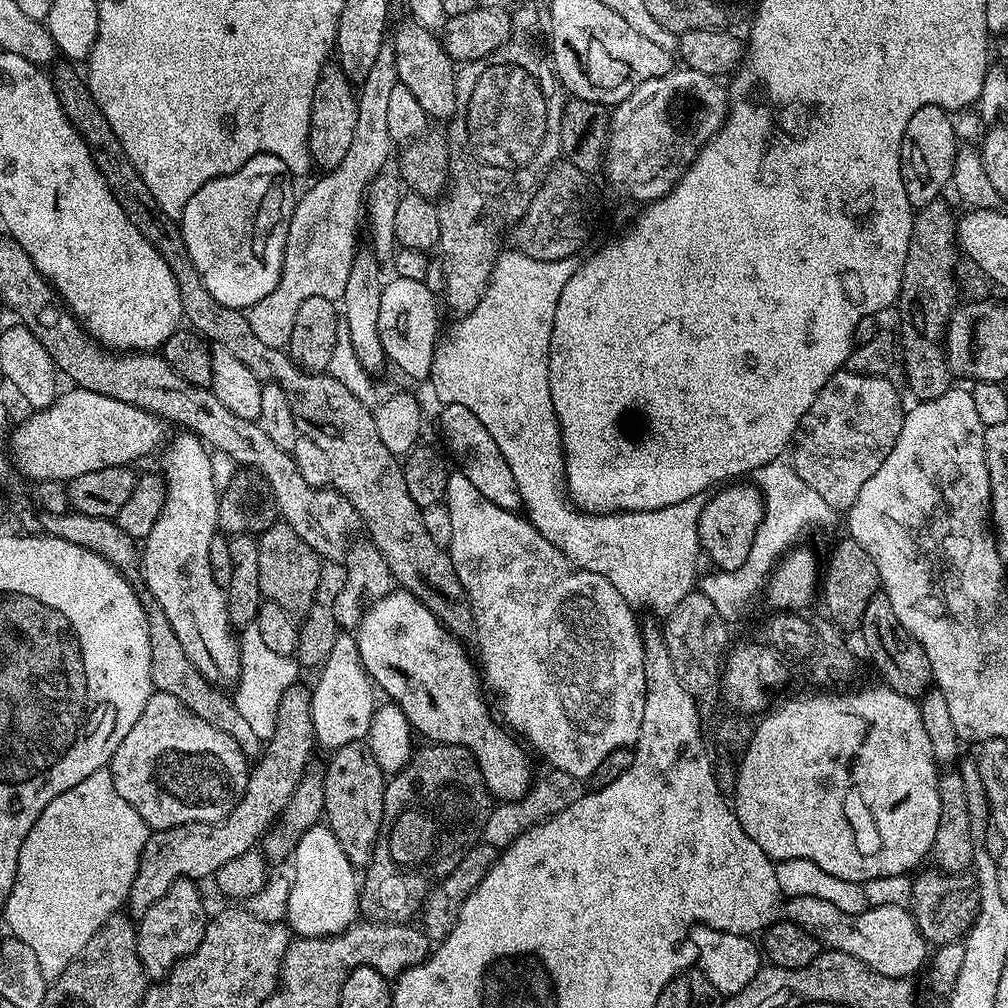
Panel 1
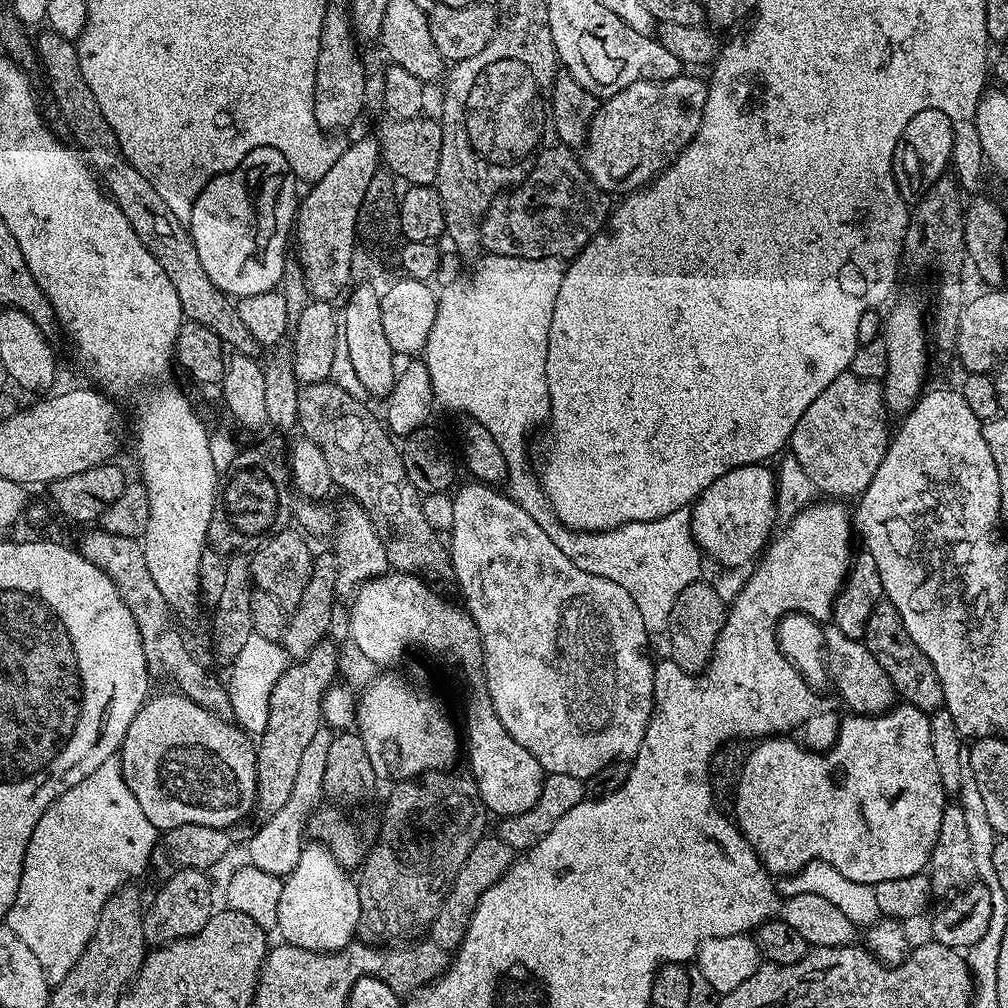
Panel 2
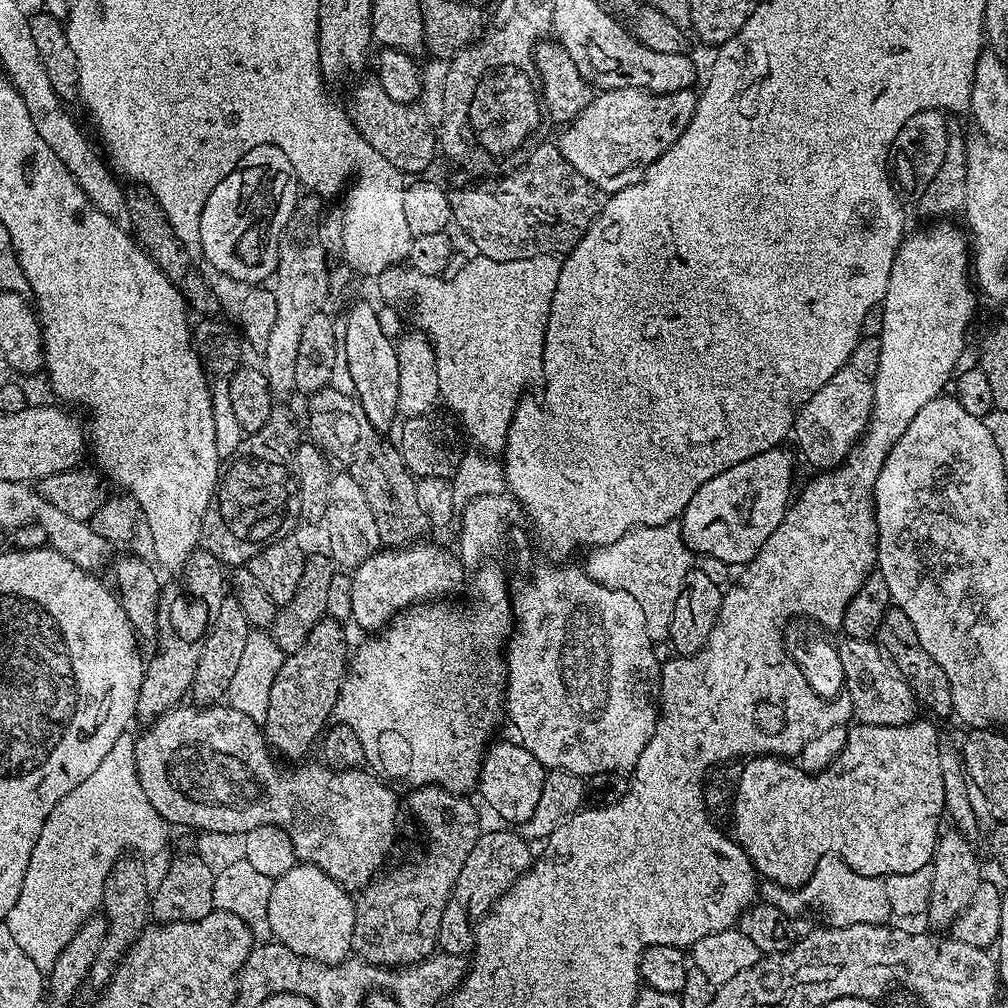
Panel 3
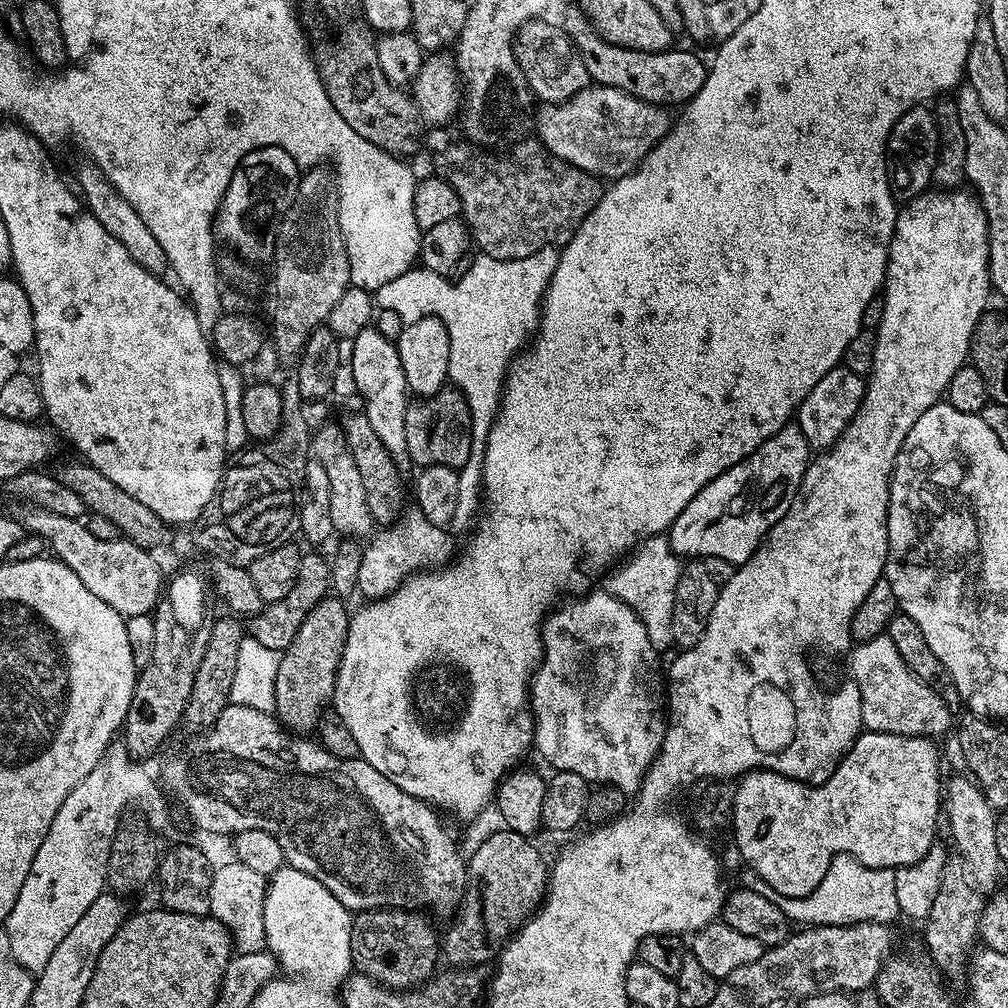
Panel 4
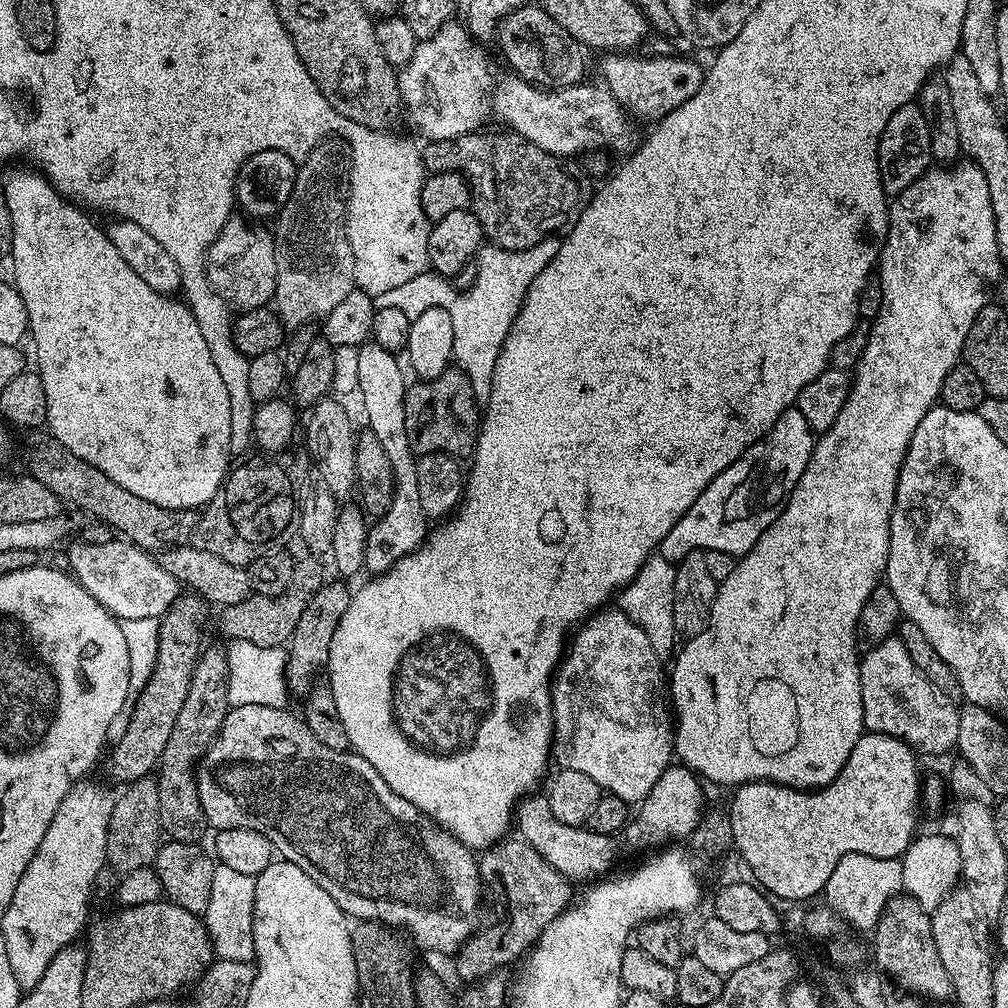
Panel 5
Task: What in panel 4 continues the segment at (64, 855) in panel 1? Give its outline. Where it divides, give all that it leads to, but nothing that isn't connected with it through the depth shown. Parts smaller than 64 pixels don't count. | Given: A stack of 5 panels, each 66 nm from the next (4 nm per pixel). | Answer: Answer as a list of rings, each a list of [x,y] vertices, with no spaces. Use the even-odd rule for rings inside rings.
[[[123,739],[113,740],[98,766],[94,766],[94,770],[90,770],[90,774],[86,774],[86,778],[82,778],[82,782],[78,782],[78,786],[74,786],[70,794],[66,794],[66,802],[58,806],[58,814],[54,814],[54,822],[50,822],[50,830],[46,830],[46,838],[42,838],[42,846],[38,846],[34,862],[30,862],[30,874],[26,874],[26,882],[22,882],[22,890],[18,890],[18,902],[14,902],[14,910],[10,910],[6,921],[10,950],[14,950],[14,958],[27,972],[42,972],[62,938],[70,933],[70,928],[78,922],[100,893],[105,891],[111,842],[121,827],[120,819],[123,818],[124,811],[131,804],[137,804],[152,819],[154,827],[167,826],[169,801],[157,781],[153,777],[152,781],[147,770],[140,764],[143,763],[128,753],[128,746]]]

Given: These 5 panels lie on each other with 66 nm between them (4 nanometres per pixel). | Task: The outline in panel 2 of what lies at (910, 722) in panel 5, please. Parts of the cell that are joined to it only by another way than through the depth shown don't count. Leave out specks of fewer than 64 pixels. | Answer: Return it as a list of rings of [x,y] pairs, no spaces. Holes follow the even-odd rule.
[[[831,622],[823,627],[823,632],[829,679],[833,685],[836,684],[841,698],[849,707],[848,710],[857,715],[879,715],[893,707],[896,695],[889,675],[863,641],[847,638],[846,634],[842,634],[842,630]]]

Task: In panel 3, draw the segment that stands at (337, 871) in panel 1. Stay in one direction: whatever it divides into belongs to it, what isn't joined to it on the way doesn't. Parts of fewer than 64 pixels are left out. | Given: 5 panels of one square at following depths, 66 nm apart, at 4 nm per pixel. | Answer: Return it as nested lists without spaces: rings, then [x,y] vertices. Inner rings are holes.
[[[298,862],[286,874],[275,877],[268,910],[273,937],[299,956],[320,964],[338,964],[352,952],[350,934],[354,934],[356,917],[353,897],[349,889],[313,864]]]

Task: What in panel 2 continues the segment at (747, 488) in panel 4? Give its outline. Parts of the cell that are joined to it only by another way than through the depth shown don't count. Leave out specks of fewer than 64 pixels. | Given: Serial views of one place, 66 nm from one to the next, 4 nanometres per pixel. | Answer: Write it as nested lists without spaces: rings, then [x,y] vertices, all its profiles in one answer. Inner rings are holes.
[[[747,464],[722,474],[691,505],[692,539],[705,556],[712,556],[725,569],[751,565],[763,553],[773,535],[772,523],[778,520],[776,511],[776,478],[773,469],[764,464]]]

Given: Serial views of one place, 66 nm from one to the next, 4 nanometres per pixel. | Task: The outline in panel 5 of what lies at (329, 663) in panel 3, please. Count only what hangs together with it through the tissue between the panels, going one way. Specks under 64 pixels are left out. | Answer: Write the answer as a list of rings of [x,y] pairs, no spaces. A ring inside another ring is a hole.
[[[326,582],[320,587],[318,594],[314,594],[314,598],[306,602],[306,610],[302,610],[302,618],[298,618],[298,626],[286,645],[288,661],[284,677],[288,683],[289,693],[308,693],[313,684],[317,683],[319,676],[316,675],[319,672],[321,675],[325,671],[330,654],[330,642],[334,642],[334,630],[338,630],[338,622],[342,622],[342,614],[346,614],[352,598],[353,593],[350,588],[348,592],[346,585]]]

